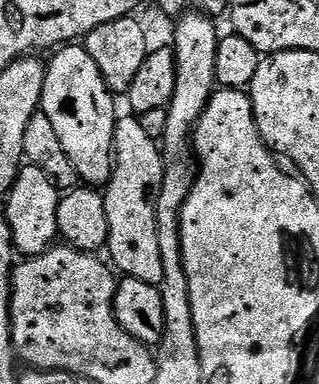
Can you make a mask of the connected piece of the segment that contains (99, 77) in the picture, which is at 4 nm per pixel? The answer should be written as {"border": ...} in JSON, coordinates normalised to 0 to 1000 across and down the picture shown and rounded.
{"border":[[[226,109],[188,122],[163,146],[172,148],[147,167],[129,286],[154,318],[166,318],[166,339],[179,339],[179,359],[191,359],[204,401],[216,401],[216,422],[241,432],[251,471],[273,484],[329,484],[361,435],[364,253],[270,122]]]}

